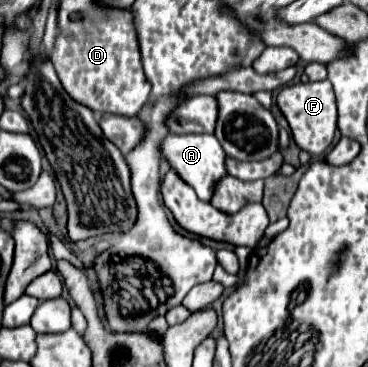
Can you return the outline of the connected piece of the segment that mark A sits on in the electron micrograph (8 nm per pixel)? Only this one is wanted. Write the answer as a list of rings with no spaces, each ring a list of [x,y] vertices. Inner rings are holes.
[[[167,134],[161,142],[161,156],[179,174],[179,178],[185,180],[205,202],[211,200],[219,178],[227,174],[225,152],[213,134]]]

